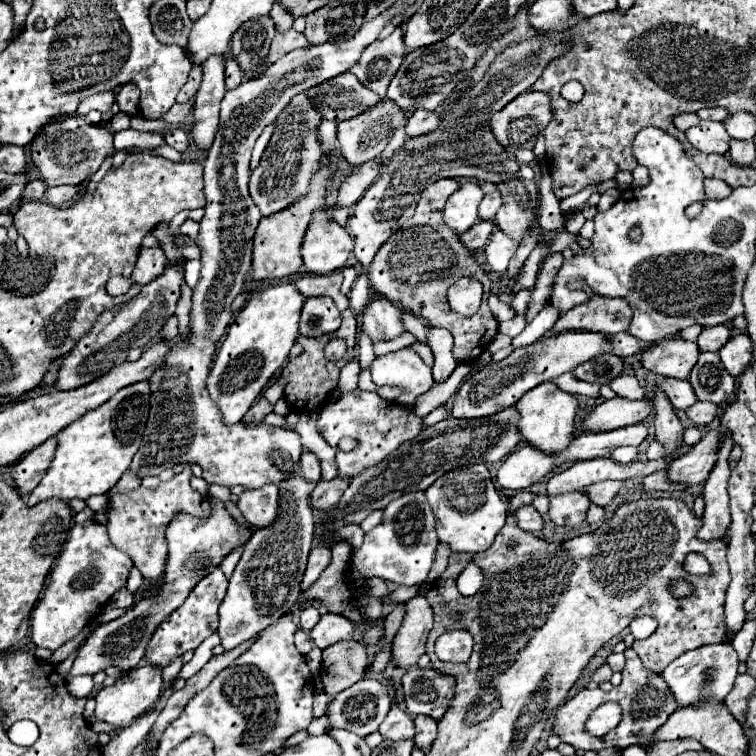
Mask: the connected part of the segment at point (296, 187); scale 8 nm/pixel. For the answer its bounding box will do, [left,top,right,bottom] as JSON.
[250,93,324,217]

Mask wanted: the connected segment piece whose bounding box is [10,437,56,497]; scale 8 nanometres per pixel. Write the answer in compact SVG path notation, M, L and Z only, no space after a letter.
M56 437L44 441L40 447L26 453L10 471L10 477L14 479L16 491L24 497L30 495L32 489L40 483L40 477L44 477L52 457L56 451Z

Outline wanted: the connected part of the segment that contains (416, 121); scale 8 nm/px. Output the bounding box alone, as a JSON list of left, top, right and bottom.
[406,109,440,137]

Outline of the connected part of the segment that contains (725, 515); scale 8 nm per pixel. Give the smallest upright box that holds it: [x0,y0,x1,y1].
[698,431,734,541]

